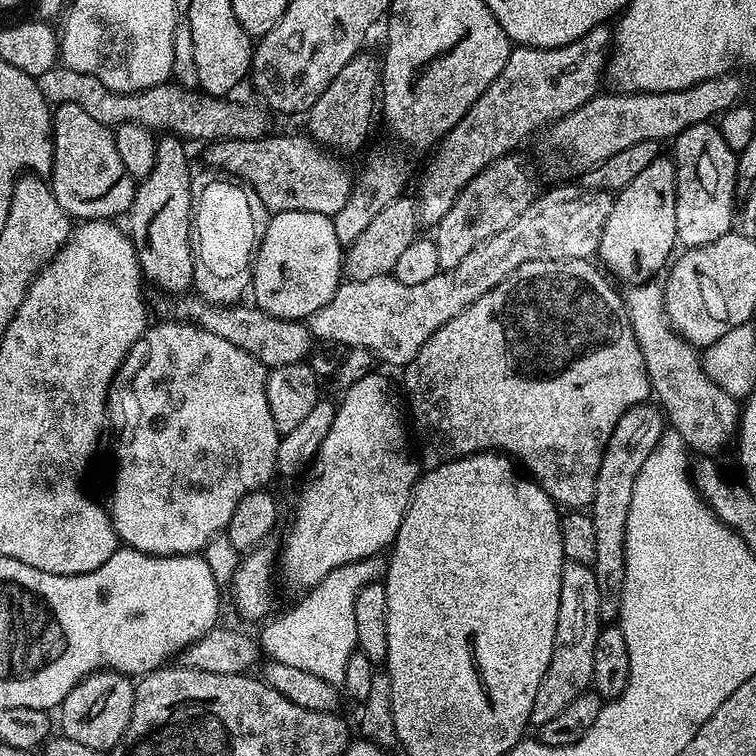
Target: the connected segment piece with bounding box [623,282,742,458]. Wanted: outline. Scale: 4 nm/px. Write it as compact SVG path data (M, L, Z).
M659 283L637 284L627 291L623 293L624 305L632 323L634 338L638 338L655 399L671 431L680 435L693 453L719 457L728 439L731 436L733 439L738 432L742 408L737 397L726 394L720 384L713 382L701 353L673 330L664 313L664 290Z

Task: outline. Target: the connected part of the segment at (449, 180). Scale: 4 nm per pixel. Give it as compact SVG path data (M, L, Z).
M600 24L594 30L590 30L580 40L570 42L566 46L558 46L557 48L521 48L519 46L513 47L510 58L506 62L506 66L502 66L502 74L498 74L498 78L494 78L494 82L490 82L490 86L482 93L474 102L474 106L470 106L470 110L466 110L466 114L456 123L453 128L447 132L444 139L439 141L438 147L431 153L432 157L428 160L428 165L424 168L424 173L420 176L420 189L414 195L414 203L416 205L416 214L421 225L428 224L428 226L435 226L442 218L446 218L446 210L450 210L450 206L454 202L454 198L458 198L458 194L476 177L484 167L488 164L494 163L500 156L507 156L516 148L524 139L527 138L531 132L536 132L547 129L549 126L561 120L566 114L570 114L574 110L578 110L578 106L582 106L586 102L590 102L601 91L600 80L602 84L602 77L606 72L606 65L608 63L608 53L612 46L613 29L608 24Z

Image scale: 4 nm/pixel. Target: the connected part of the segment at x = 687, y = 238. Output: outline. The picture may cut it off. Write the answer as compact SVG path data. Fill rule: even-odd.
M715 123L695 124L686 130L682 130L682 134L678 134L674 138L673 146L670 149L672 161L676 164L676 238L684 248L697 248L698 246L706 246L706 242L715 242L717 238L722 238L728 232L733 231L734 221L738 216L738 189L736 187L736 158L738 153L730 146L726 146L726 138L722 138L719 127Z

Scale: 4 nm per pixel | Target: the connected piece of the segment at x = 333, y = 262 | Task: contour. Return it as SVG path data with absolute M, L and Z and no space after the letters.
M290 210L277 212L271 217L268 225L263 225L262 235L252 262L252 278L250 281L250 296L255 307L261 308L279 320L307 321L334 294L342 283L342 245L338 242L338 234L334 234L332 217L322 214L310 214L306 210Z

